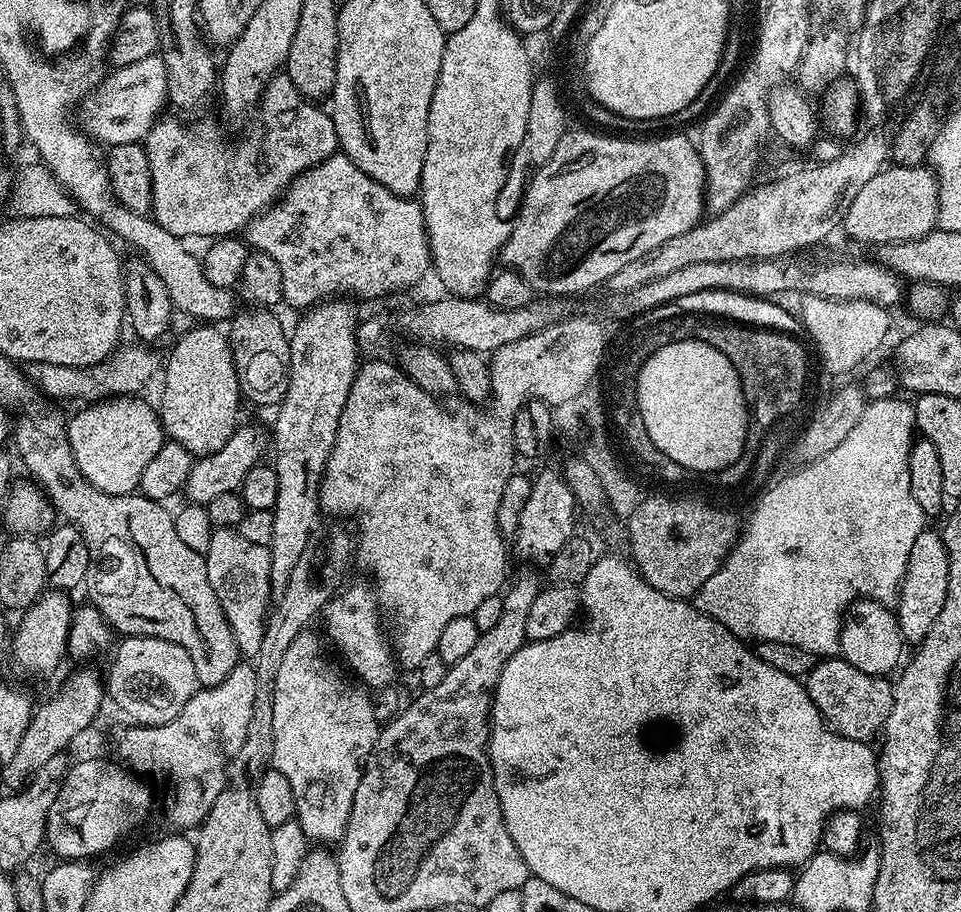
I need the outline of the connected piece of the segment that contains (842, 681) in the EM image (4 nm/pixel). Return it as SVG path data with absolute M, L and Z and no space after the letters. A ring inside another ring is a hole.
M824 658L803 677L804 689L810 694L810 702L818 706L818 714L838 734L851 740L872 742L883 733L886 718L894 706L894 684L883 676L864 674L850 662L841 658Z

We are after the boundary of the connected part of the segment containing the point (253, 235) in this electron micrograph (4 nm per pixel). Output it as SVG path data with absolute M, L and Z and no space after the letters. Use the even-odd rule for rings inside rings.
M337 154L331 160L324 160L322 163L314 165L313 168L307 168L299 176L295 176L279 199L265 208L255 220L246 225L247 232L247 243L253 249L270 254L270 258L274 258L274 262L278 262L278 270L282 270L283 303L285 305L289 304L292 308L300 308L299 310L311 309L319 302L335 297L337 294L352 294L348 292L372 292L375 288L380 296L386 295L387 292L400 292L403 288L418 283L423 278L424 271L429 271L430 268L428 231L424 225L424 211L421 210L419 203L415 199L399 196L390 190L386 190L386 186L382 186L366 174L362 174L362 170L358 170L358 166L354 166L352 159L343 154Z

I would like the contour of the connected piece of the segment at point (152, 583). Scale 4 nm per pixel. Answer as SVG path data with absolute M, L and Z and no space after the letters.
M56 412L26 413L20 421L15 421L14 440L15 436L16 448L25 466L32 471L31 479L52 501L53 509L59 515L61 512L65 521L75 524L84 536L88 547L88 569L82 588L88 591L87 603L98 609L121 637L157 636L182 646L186 654L190 654L190 662L194 662L197 685L200 688L218 686L218 682L222 682L241 659L240 651L234 636L230 634L226 614L222 614L218 594L214 594L214 586L210 586L204 556L190 550L190 546L185 546L182 538L178 538L173 513L167 512L161 501L141 494L111 496L90 486L74 462L68 445L65 417L60 417Z

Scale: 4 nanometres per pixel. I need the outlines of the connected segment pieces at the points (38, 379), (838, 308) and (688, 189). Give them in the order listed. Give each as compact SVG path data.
M140 342L132 344L126 348L125 346L117 347L105 363L90 368L71 368L70 366L56 366L50 362L38 362L31 365L30 379L43 395L45 392L46 395L53 396L56 400L84 400L80 402L86 402L95 398L116 398L121 394L139 393L136 391L155 372L157 375L158 364L156 368L156 356L148 349L151 347Z
M805 295L798 316L805 333L810 334L825 368L832 374L854 369L882 344L890 328L889 309L880 304L856 300L834 300L827 296Z
M565 131L564 136L558 142L558 150L547 160L541 168L531 173L532 181L524 192L524 201L520 204L520 213L512 220L512 233L502 249L502 260L507 267L516 272L525 282L532 287L533 293L543 294L548 298L565 298L575 292L588 292L591 288L599 289L613 276L626 262L646 254L662 242L670 238L678 238L678 234L686 234L690 229L701 223L706 212L704 203L704 162L700 157L700 149L692 144L684 136L672 136L676 134L660 134L655 138L621 138L616 134L601 134L599 131L572 132Z

